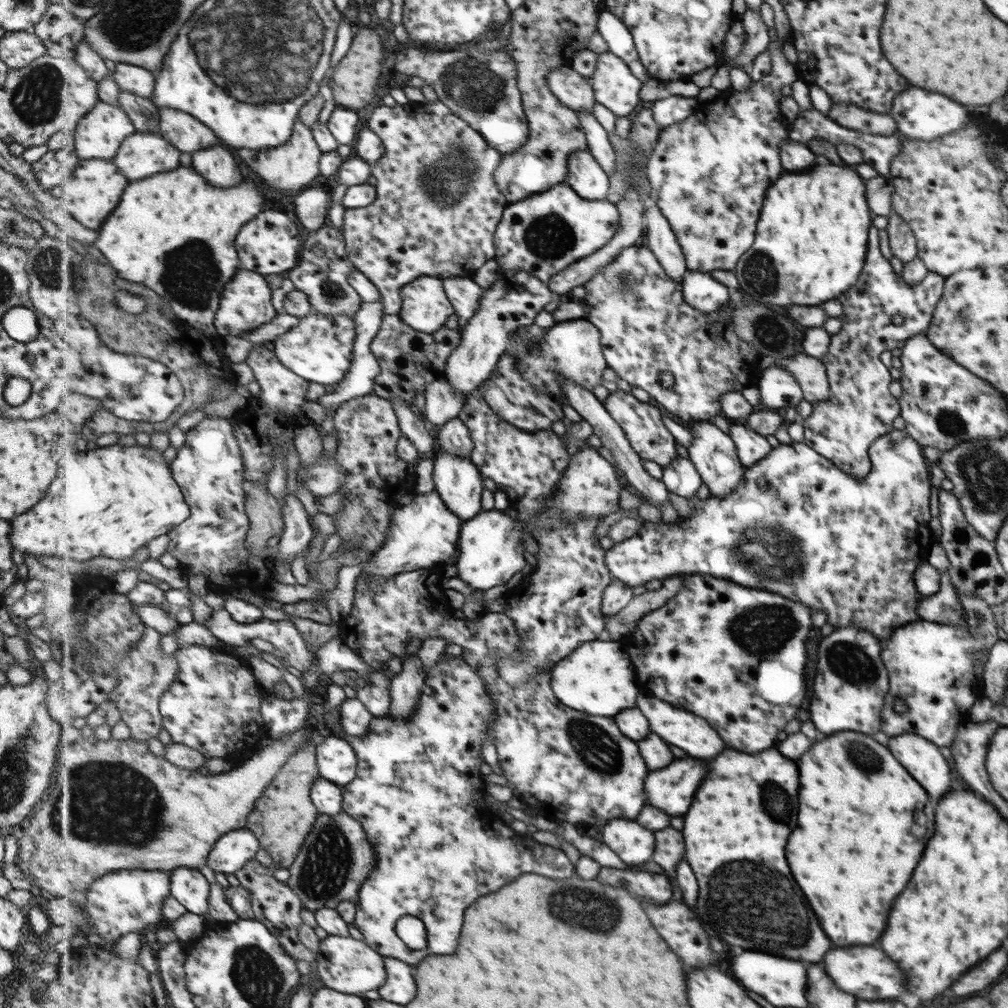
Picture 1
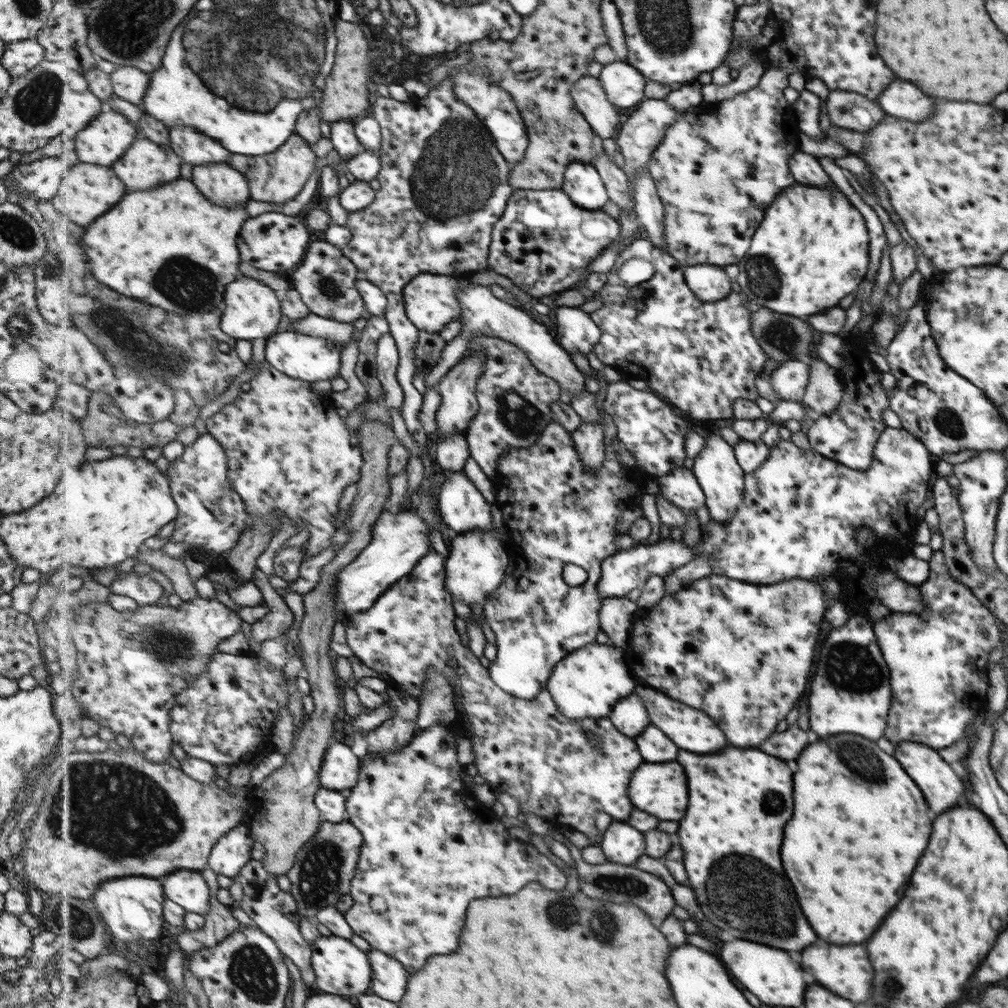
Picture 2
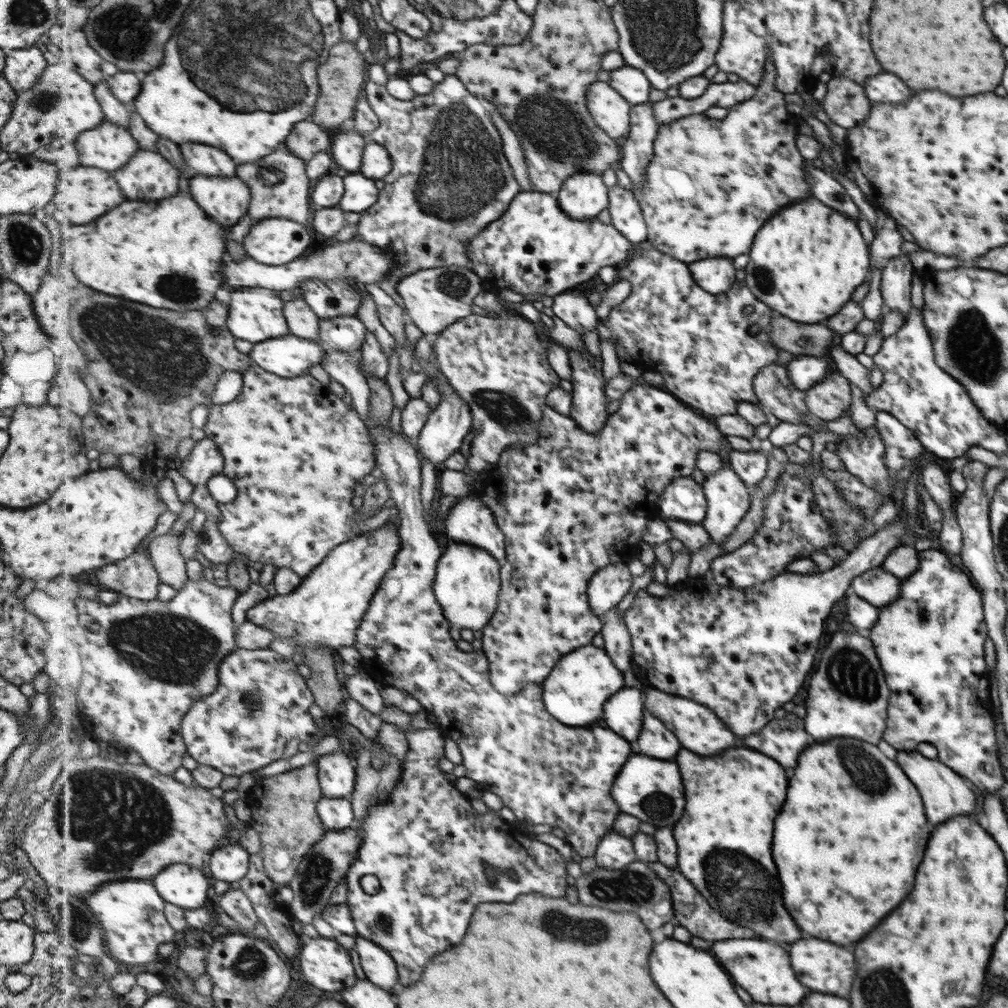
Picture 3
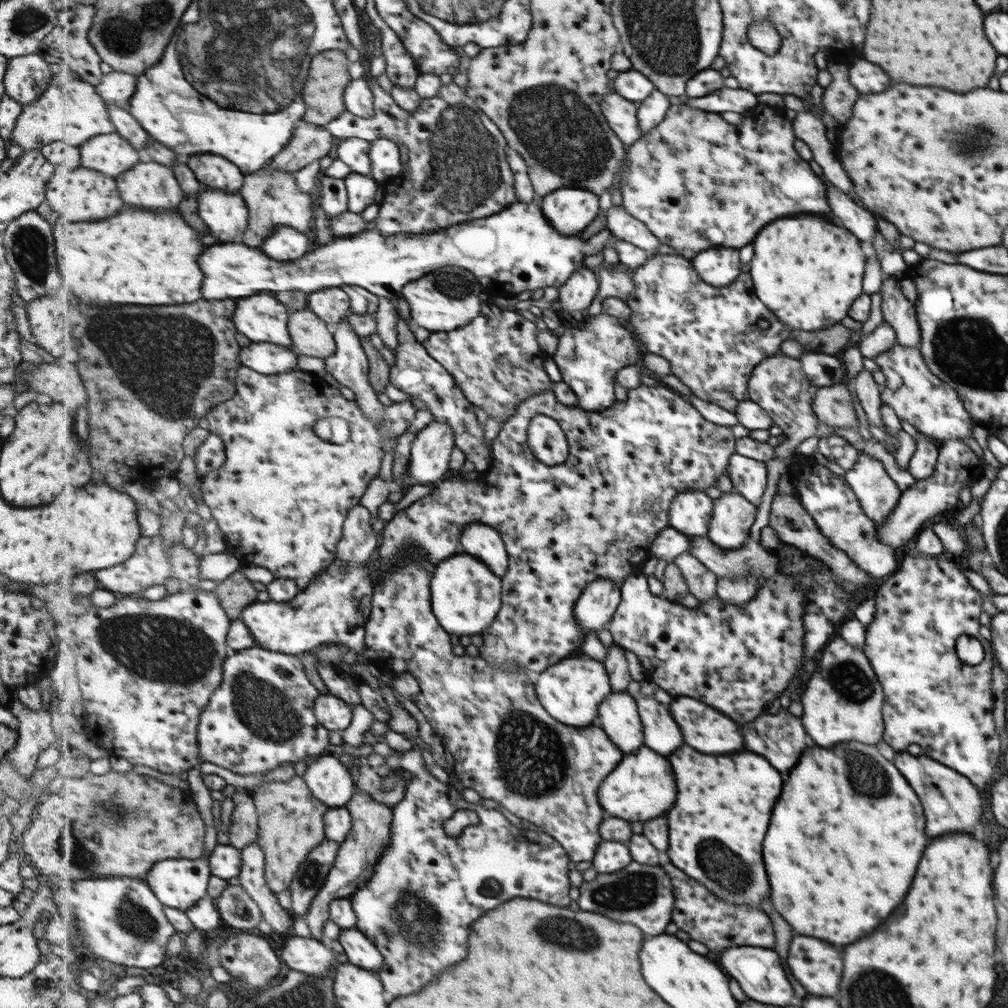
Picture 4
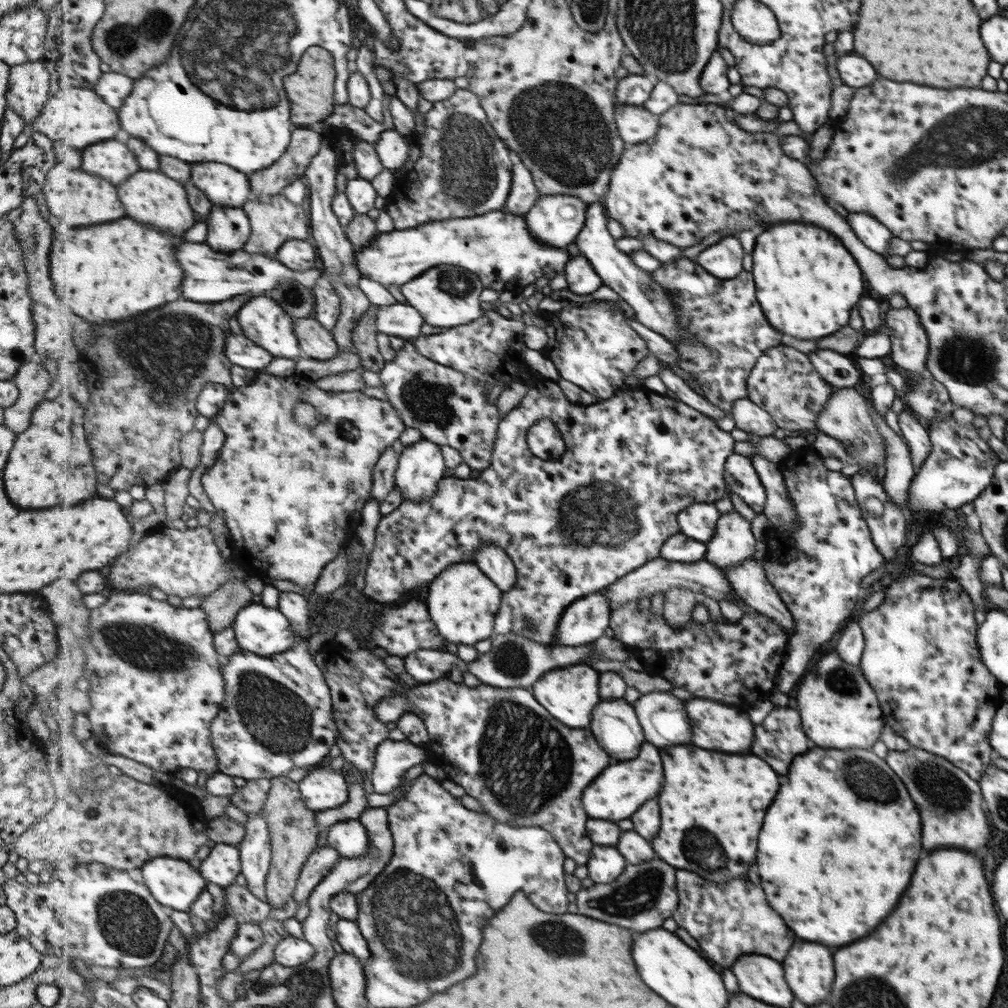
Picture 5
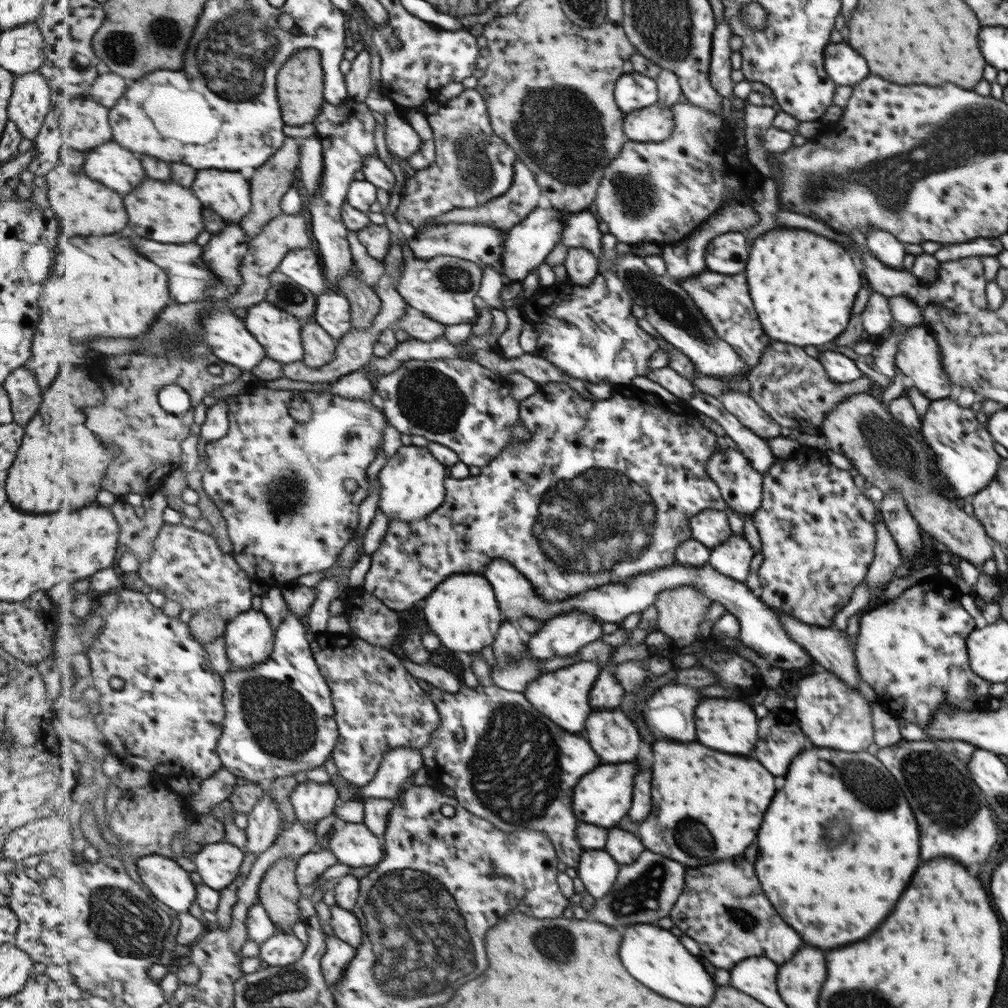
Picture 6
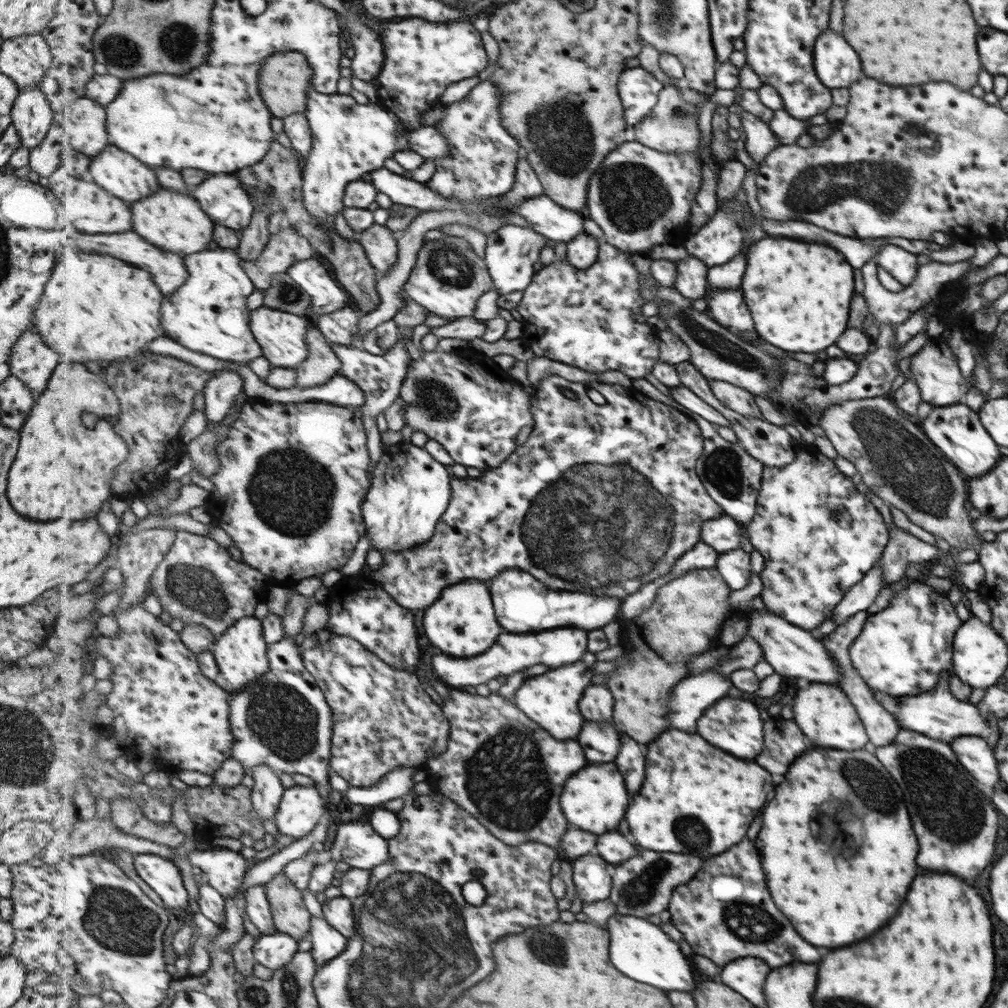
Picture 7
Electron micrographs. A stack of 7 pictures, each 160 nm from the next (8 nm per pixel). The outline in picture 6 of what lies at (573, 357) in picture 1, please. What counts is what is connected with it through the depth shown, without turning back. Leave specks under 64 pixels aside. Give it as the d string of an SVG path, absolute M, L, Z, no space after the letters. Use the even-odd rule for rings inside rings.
M585 248L569 249L564 265L568 277L577 285L589 286L599 275L600 262L597 256Z

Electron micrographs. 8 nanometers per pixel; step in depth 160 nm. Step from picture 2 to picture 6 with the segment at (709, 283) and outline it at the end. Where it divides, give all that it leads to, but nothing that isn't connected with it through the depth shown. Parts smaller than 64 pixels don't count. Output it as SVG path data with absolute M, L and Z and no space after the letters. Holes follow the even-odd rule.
M729 231L713 239L707 248L706 264L709 270L735 275L745 268L749 246L743 233Z

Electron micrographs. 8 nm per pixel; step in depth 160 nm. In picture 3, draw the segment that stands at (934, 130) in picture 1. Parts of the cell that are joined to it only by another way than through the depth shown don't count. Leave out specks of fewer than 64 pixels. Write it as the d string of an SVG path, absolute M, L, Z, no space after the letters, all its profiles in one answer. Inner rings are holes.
M877 74L863 84L864 93L870 102L901 104L911 96L911 90L893 74Z

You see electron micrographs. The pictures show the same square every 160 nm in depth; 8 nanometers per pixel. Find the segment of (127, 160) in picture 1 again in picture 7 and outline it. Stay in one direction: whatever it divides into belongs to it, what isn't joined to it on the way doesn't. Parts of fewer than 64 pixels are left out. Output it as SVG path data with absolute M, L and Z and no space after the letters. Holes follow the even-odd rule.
M161 188L161 192L135 202L133 204L133 222L135 222L135 232L141 234L147 242L165 248L165 250L173 250L183 254L183 258L191 256L191 254L199 254L205 252L208 244L215 241L214 230L216 223L204 210L201 210L199 202L193 196L187 194L179 194L179 192L171 192Z

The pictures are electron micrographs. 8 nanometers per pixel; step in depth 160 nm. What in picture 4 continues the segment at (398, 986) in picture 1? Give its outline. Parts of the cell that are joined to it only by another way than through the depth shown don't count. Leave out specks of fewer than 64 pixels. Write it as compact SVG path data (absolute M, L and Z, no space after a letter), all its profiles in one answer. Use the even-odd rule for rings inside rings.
M356 927L341 929L339 939L351 963L375 973L383 968L384 954L366 934Z

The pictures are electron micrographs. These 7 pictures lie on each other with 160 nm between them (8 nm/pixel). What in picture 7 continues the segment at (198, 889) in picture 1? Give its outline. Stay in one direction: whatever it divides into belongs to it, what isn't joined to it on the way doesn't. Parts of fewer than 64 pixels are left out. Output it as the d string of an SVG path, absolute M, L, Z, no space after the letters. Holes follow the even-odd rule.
M141 854L134 858L139 876L156 892L170 908L185 909L189 904L189 892L183 884L183 876L177 864L155 854Z

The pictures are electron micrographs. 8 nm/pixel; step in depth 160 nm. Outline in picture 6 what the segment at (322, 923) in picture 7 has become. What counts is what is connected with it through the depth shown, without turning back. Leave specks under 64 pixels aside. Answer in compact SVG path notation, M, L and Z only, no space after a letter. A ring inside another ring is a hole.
M337 935L328 936L328 953L322 958L322 966L330 986L336 986L342 981L357 951L358 949Z

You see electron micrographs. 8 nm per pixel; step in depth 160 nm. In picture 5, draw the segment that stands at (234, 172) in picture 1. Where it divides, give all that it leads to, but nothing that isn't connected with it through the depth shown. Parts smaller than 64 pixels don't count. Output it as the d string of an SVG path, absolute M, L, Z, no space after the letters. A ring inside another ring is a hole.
M213 206L207 224L206 243L215 252L233 254L244 250L252 233L252 222L244 207Z

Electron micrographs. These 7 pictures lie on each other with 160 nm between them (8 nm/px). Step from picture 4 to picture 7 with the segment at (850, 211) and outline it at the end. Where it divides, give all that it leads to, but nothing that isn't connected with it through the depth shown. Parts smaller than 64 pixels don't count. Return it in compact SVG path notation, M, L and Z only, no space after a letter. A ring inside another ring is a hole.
M885 244L879 248L875 258L876 264L883 268L899 286L911 286L917 274L916 256L905 252L893 244Z

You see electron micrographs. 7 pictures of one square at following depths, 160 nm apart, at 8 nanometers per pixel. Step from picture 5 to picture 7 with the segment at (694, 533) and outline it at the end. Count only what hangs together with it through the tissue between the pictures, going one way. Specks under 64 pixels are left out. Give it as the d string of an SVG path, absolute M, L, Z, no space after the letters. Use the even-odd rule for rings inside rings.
M730 516L707 520L702 525L702 541L718 550L721 554L736 549L739 544L742 527Z

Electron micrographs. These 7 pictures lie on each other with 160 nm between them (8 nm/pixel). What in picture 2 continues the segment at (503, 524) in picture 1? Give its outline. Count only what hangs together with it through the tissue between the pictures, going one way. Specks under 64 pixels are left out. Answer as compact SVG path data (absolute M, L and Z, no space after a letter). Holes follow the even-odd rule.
M471 531L463 534L455 534L450 544L450 555L446 559L446 589L458 599L464 601L467 605L484 604L487 597L504 584L505 569L509 568L508 551L504 552L502 546L504 542L500 534L496 531Z

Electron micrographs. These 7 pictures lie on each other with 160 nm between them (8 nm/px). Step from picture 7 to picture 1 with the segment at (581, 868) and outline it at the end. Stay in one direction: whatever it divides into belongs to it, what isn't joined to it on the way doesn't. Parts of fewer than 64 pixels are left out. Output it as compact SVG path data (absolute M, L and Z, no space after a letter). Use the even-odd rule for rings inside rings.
M611 819L601 829L606 845L631 866L648 864L657 848L656 832L639 821Z

